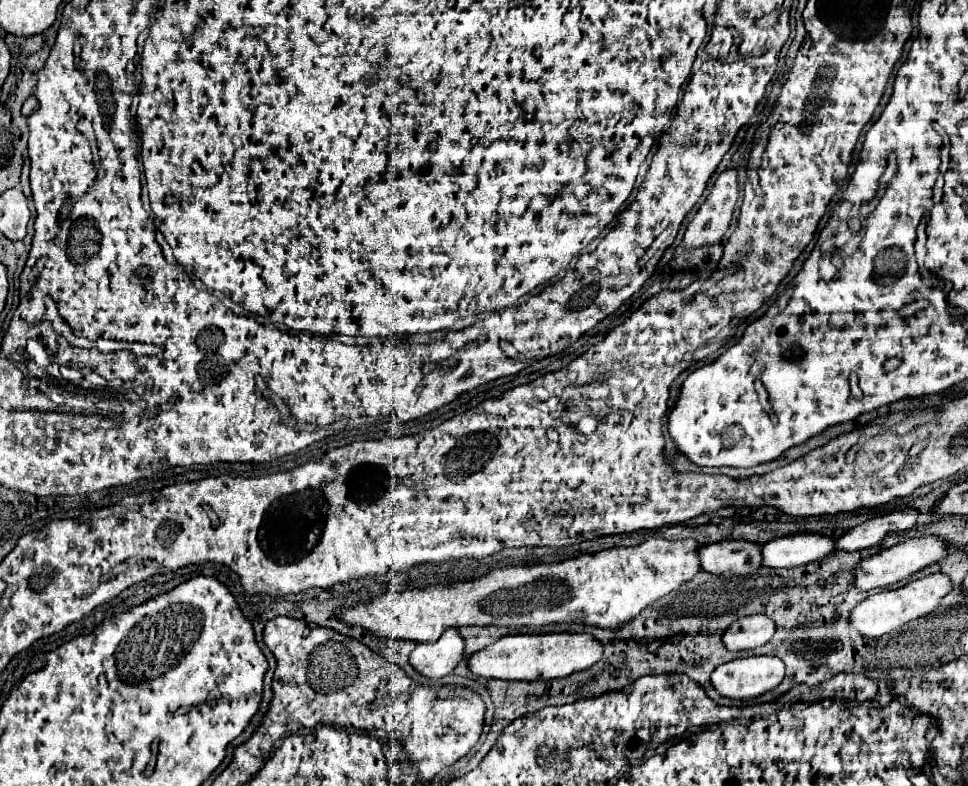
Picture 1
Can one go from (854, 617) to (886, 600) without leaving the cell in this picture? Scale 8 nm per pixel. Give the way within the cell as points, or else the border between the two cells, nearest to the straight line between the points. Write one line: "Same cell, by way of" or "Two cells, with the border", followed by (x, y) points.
Same cell, by way of (870, 609)

